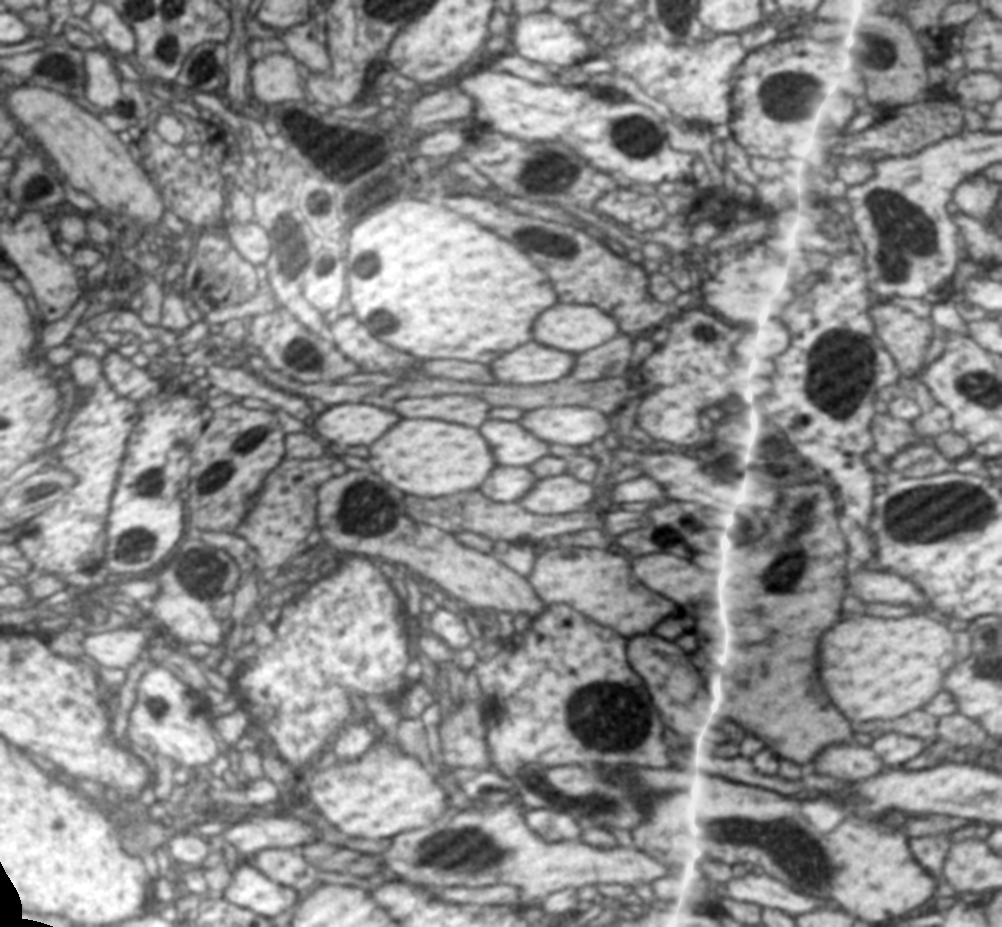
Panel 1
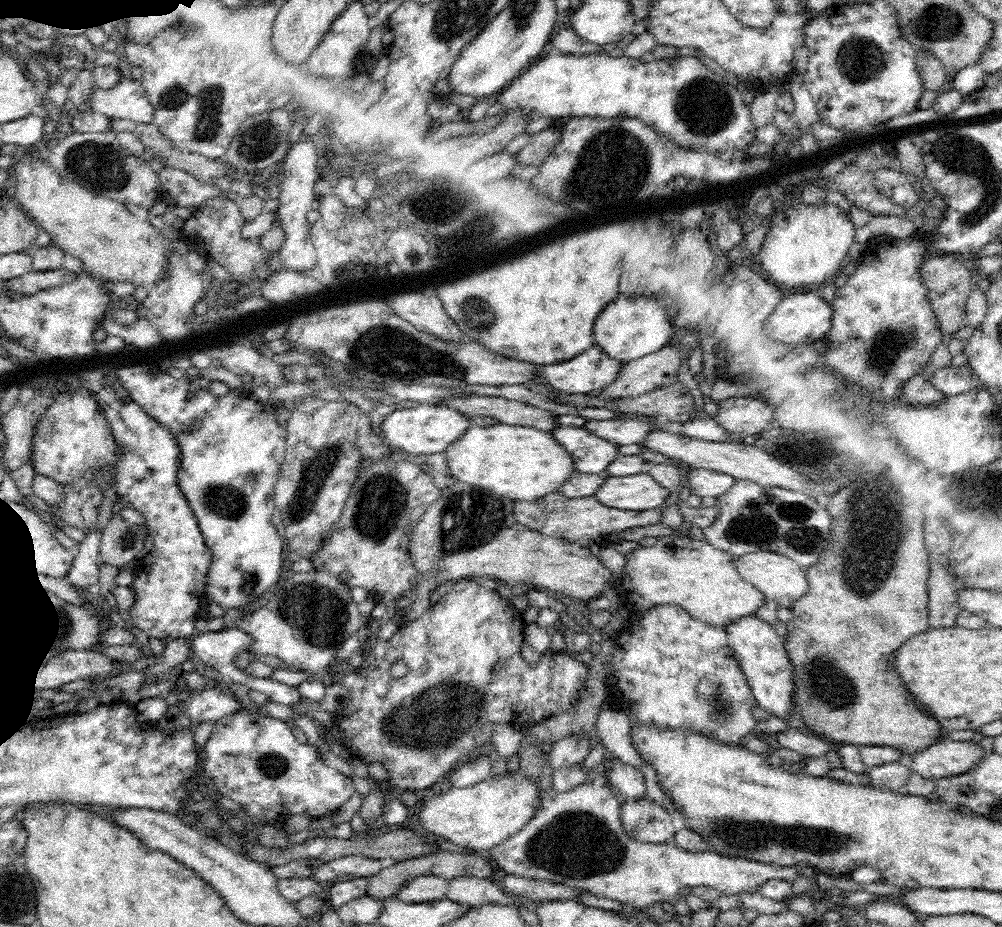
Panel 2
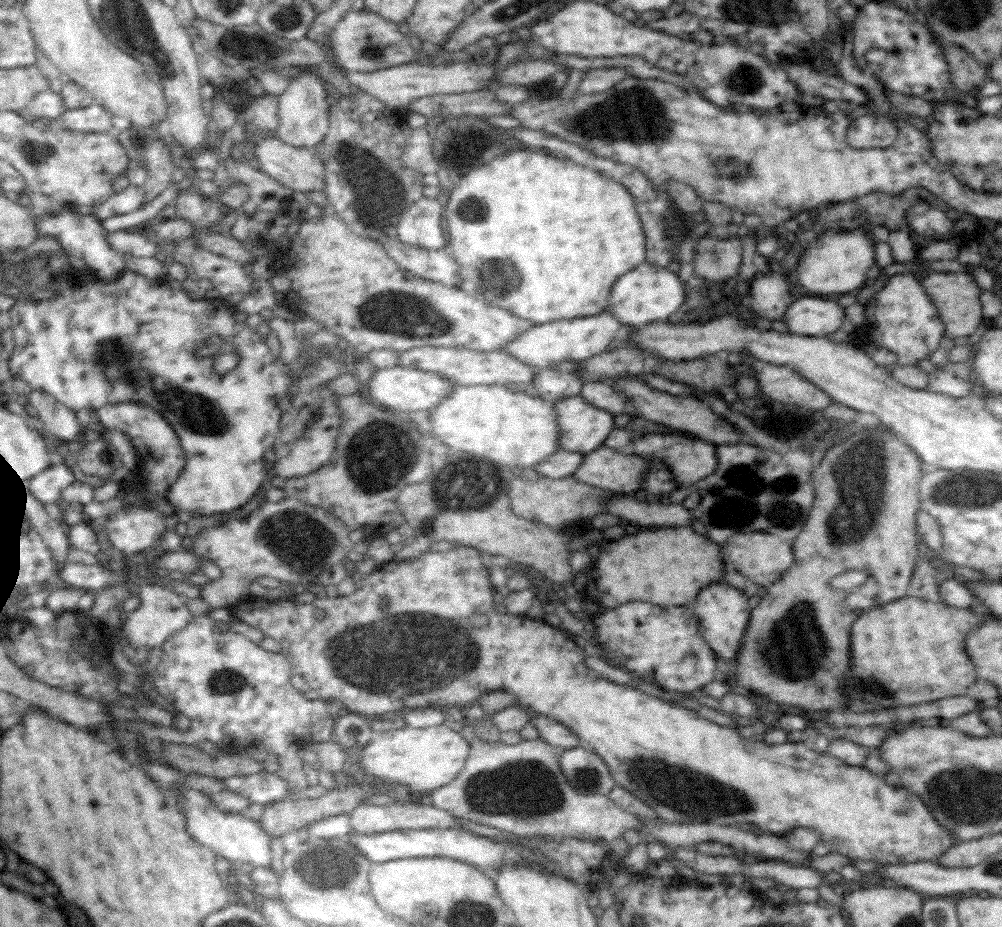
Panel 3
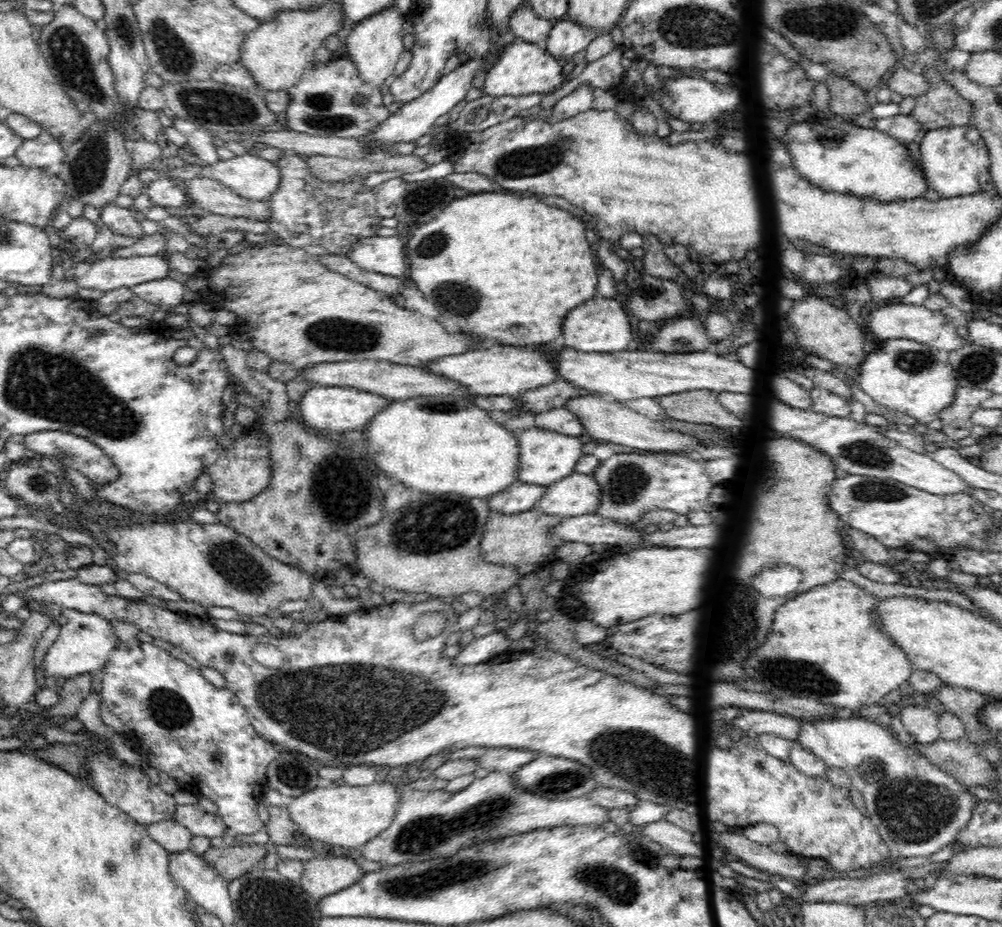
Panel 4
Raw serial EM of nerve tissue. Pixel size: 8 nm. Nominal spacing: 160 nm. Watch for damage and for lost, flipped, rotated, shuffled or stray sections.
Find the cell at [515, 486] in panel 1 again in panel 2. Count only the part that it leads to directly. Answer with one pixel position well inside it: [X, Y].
[580, 485]

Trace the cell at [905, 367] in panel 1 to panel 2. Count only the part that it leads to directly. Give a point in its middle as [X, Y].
[948, 280]

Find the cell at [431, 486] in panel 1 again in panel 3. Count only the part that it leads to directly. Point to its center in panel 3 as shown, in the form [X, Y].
[515, 430]

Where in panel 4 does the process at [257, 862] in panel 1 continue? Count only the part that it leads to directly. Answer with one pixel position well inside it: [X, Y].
[321, 877]

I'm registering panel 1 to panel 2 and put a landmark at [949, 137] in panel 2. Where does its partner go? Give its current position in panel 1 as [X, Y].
[879, 190]

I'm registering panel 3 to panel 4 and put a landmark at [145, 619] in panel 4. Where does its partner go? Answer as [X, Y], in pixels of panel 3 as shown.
[200, 600]

